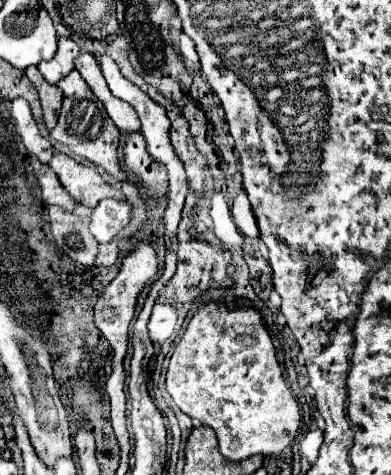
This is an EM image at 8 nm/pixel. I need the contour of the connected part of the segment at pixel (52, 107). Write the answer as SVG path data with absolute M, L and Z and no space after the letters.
M30 66L26 70L26 76L32 80L32 84L36 86L38 94L40 94L40 102L42 102L42 110L44 110L44 122L52 130L58 122L58 114L62 108L62 90L58 86L48 84L36 66Z

